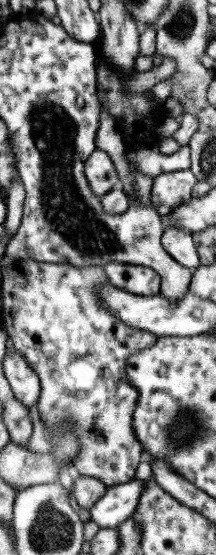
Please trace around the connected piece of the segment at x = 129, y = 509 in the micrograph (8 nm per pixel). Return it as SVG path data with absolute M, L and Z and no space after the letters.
M136 477L129 482L107 487L104 495L88 510L89 519L100 529L113 529L135 513L143 487L144 481Z

